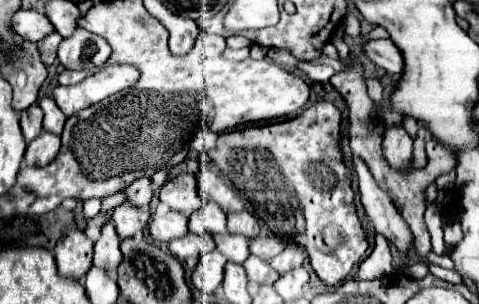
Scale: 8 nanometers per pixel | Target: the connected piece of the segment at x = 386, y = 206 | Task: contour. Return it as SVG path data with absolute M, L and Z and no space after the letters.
M354 156L352 162L358 174L360 196L362 196L366 216L372 220L376 232L384 234L392 244L396 244L398 250L404 252L408 246L412 246L412 234L406 222L394 208L390 196L378 186L372 172L366 168L366 162L362 162L358 156Z

